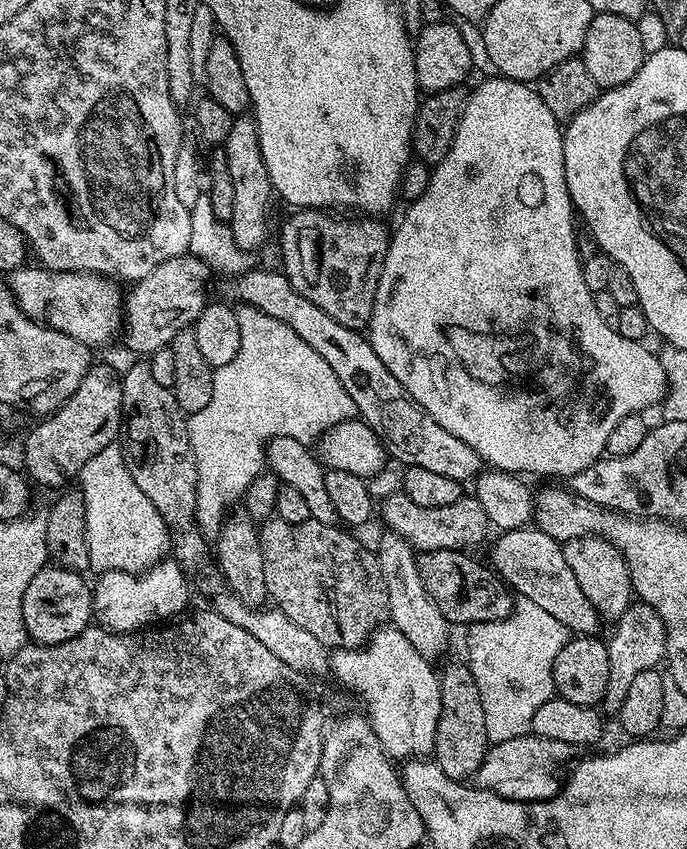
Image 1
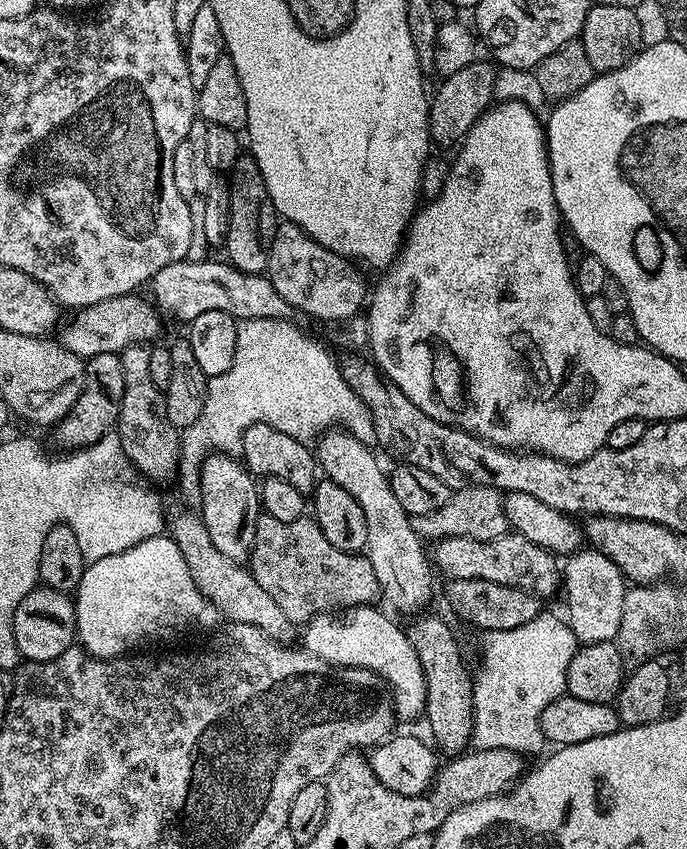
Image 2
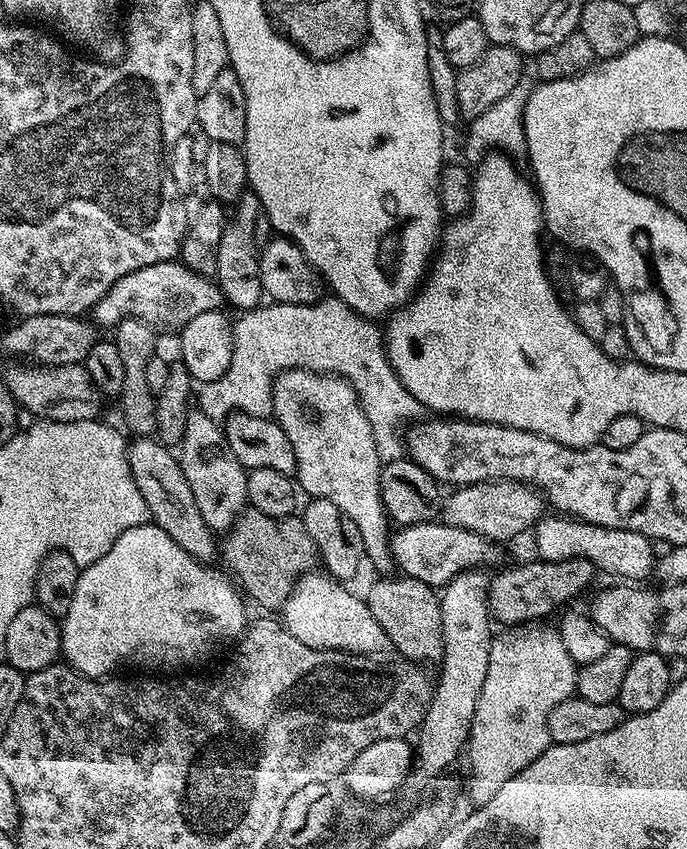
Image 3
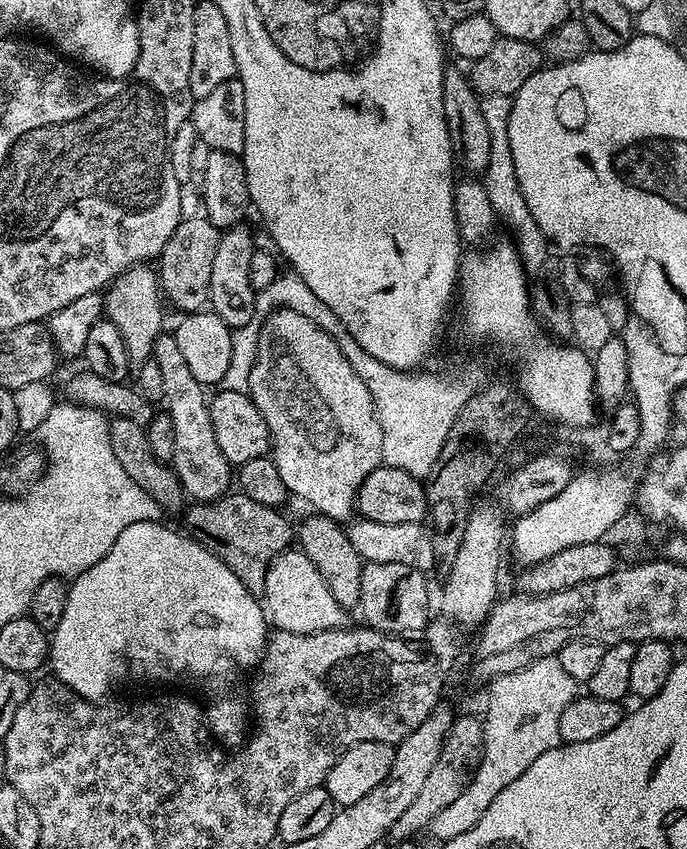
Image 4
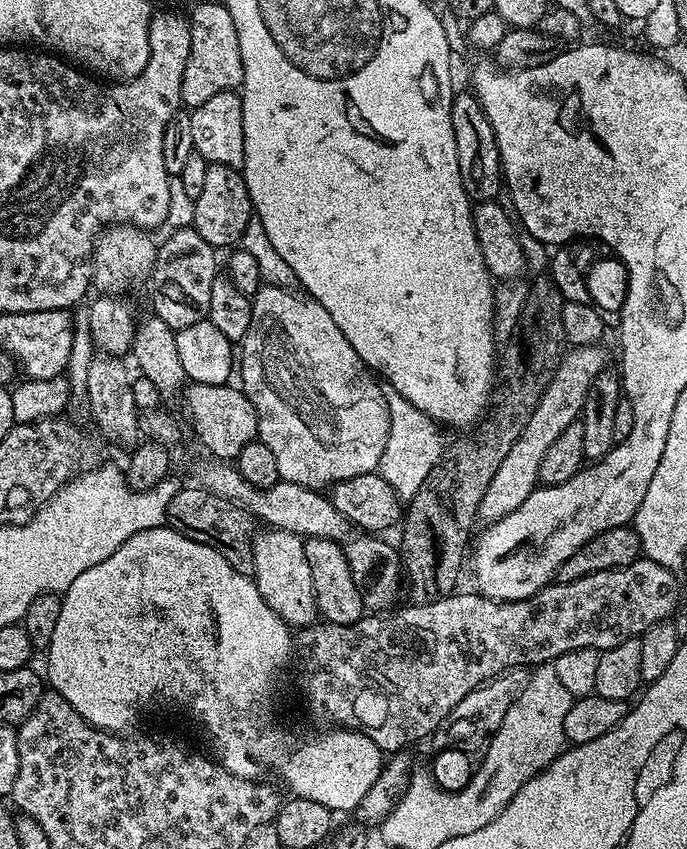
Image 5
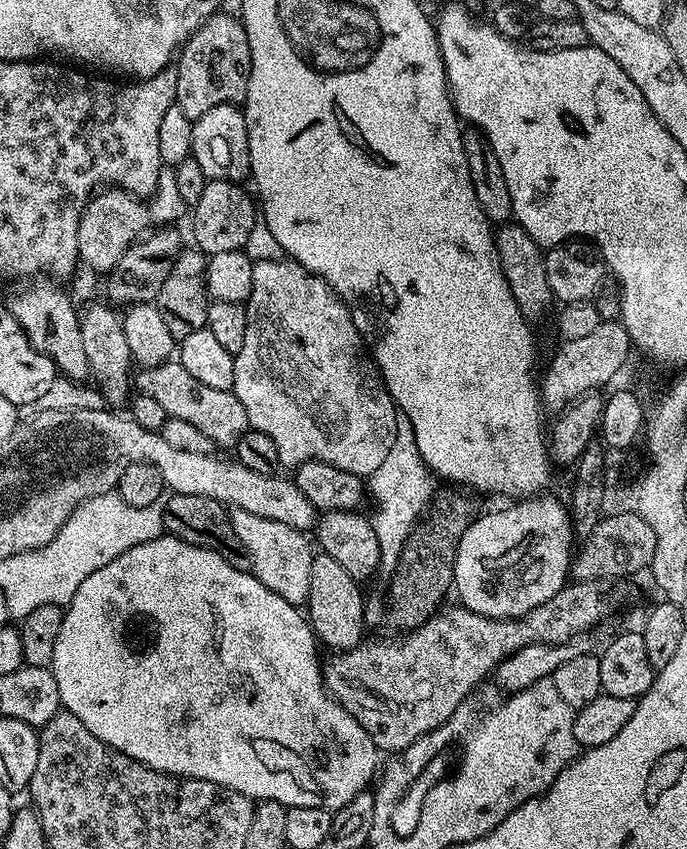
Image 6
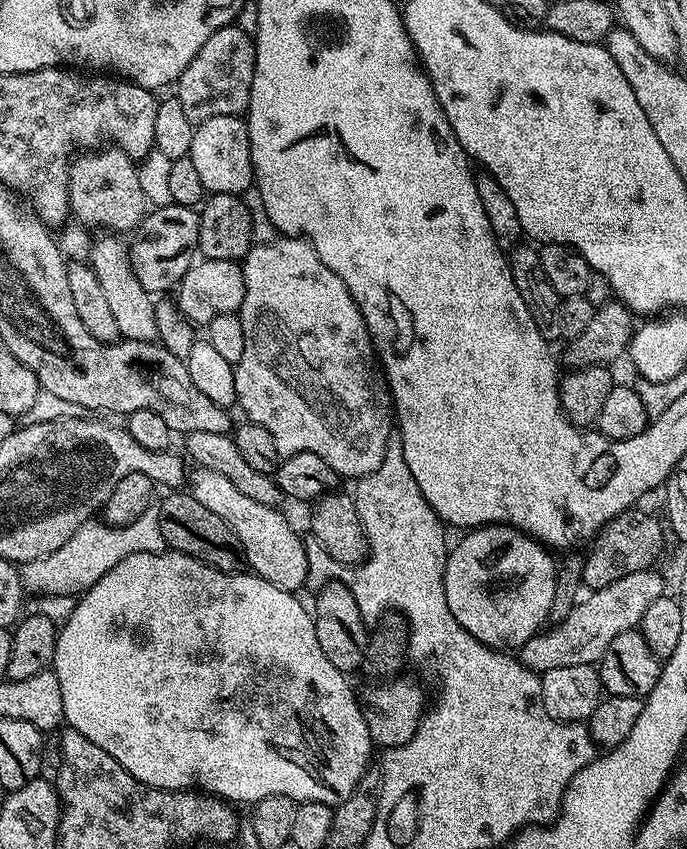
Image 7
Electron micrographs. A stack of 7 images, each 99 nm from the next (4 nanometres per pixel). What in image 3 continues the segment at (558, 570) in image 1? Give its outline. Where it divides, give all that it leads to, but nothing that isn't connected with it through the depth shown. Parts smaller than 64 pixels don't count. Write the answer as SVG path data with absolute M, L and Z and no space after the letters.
M443 522L403 525L391 533L390 543L395 567L403 575L418 582L426 582L437 590L443 589L444 585L449 584L458 574L488 570L491 569L491 564L496 564L500 560L499 543Z

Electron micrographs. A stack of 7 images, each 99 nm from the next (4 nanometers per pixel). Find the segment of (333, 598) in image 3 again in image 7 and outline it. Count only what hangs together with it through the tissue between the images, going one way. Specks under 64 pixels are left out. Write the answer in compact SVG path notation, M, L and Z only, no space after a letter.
M197 467L195 471L196 473L194 473L193 476L191 473L190 476L190 484L192 480L192 485L190 485L192 496L194 498L198 498L198 502L202 502L202 506L206 506L206 510L214 510L214 514L218 514L218 518L222 518L222 522L226 522L226 526L230 526L230 530L234 530L234 534L238 538L238 542L242 542L242 550L248 559L248 568L251 569L255 575L261 576L266 582L270 582L282 590L286 590L293 594L299 593L301 591L299 588L302 586L305 587L305 585L308 584L308 555L304 549L305 541L303 539L300 540L299 534L292 529L291 522L288 521L282 513L280 513L281 509L279 507L271 508L270 506L262 506L262 502L254 502L254 498L250 498L246 494L242 494L242 490L237 490L234 486L234 482L230 482L230 478L222 478L222 474L214 474L214 470Z

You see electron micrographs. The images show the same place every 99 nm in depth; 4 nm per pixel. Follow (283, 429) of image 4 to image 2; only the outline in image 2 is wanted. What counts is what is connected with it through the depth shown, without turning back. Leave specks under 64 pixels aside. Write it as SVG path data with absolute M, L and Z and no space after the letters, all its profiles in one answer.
M329 430L314 444L318 468L327 479L338 482L346 494L358 502L366 518L366 555L380 583L383 599L389 600L400 612L419 613L432 600L433 567L426 553L425 541L412 529L412 521L394 498L387 471L380 469L373 449L358 442L347 430Z

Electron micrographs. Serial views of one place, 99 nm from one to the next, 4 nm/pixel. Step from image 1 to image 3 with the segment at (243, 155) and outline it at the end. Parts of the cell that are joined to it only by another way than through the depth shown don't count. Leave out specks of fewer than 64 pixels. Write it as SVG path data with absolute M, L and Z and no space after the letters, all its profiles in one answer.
M245 190L236 203L231 205L230 215L224 221L222 242L218 242L218 266L214 277L220 289L224 291L225 301L229 305L233 304L234 307L240 308L236 310L251 310L261 303L264 287L260 281L260 259L262 258L262 250L268 245L272 235L272 223L268 221L268 215L262 202L252 191Z

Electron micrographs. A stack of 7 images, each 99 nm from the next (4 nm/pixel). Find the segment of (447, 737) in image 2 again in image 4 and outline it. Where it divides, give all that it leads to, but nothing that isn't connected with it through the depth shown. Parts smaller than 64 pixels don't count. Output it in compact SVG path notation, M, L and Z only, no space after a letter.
M402 562L365 563L360 570L362 578L362 594L358 612L364 615L363 623L369 628L377 628L380 632L389 634L420 634L428 627L428 579L423 572L410 566L402 566Z

